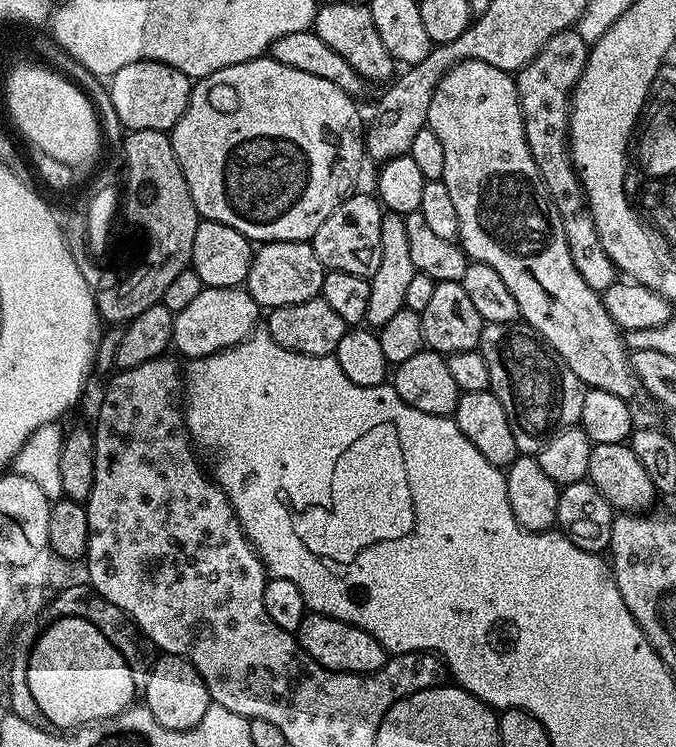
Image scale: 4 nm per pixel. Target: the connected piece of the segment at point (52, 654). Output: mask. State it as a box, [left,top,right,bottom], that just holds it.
[29,617,138,730]

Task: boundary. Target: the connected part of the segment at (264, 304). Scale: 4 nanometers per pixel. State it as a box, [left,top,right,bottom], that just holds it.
[246,240,325,309]

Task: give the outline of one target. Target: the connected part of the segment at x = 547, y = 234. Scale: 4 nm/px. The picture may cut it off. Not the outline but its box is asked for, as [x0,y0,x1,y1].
[426,60,642,402]

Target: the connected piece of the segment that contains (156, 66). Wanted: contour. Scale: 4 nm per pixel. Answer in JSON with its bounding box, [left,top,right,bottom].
[108,60,193,132]

